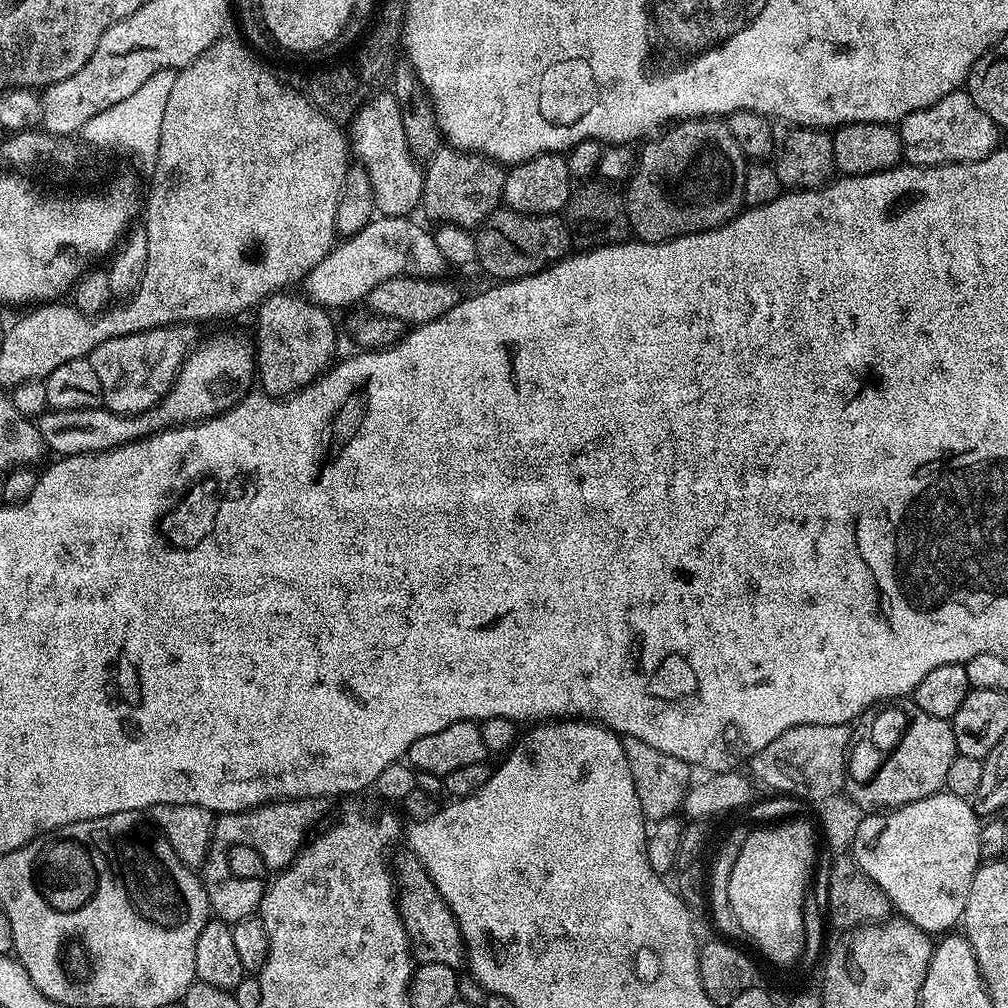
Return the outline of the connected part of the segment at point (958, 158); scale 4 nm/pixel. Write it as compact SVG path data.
M964 90L946 94L946 98L934 102L934 106L914 110L899 121L898 131L904 147L903 159L912 166L978 162L996 151L1002 136L990 114L978 110L974 98Z

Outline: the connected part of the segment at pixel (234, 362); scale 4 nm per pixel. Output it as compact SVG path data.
M220 332L210 337L201 348L193 347L189 351L187 360L180 365L172 389L150 410L136 416L119 416L103 406L69 412L48 410L39 417L38 427L45 449L52 451L53 448L57 457L109 452L111 448L121 448L124 444L133 444L135 440L145 440L157 432L167 432L170 428L191 426L211 416L221 416L253 391L255 376L253 341L236 332Z

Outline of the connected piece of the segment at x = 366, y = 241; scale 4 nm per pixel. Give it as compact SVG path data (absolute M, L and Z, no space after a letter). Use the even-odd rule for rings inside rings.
M377 215L358 234L341 239L328 251L326 258L322 258L322 262L318 262L318 266L314 266L314 270L310 270L310 274L304 277L302 288L305 288L303 291L307 299L329 310L348 308L359 300L360 303L367 301L370 290L374 290L374 286L382 286L382 282L390 282L390 278L420 276L423 280L434 280L443 277L446 263L442 252L438 250L433 233L427 232L422 225L415 224L414 221L415 219L407 216Z

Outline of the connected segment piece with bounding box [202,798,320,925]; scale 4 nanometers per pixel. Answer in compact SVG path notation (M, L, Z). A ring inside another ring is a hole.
M312 798L274 800L266 804L261 804L259 808L249 808L247 812L226 812L217 815L212 829L212 841L208 847L208 859L202 865L202 879L204 889L208 895L208 907L211 915L215 919L223 920L226 924L236 924L239 920L247 920L257 915L260 907L260 900L264 897L265 885L260 884L256 876L235 876L232 873L232 864L228 861L228 855L232 848L253 848L258 855L264 859L264 864L268 868L283 870L300 855L301 848L309 839L308 831L316 824L320 812L316 809L317 801Z

